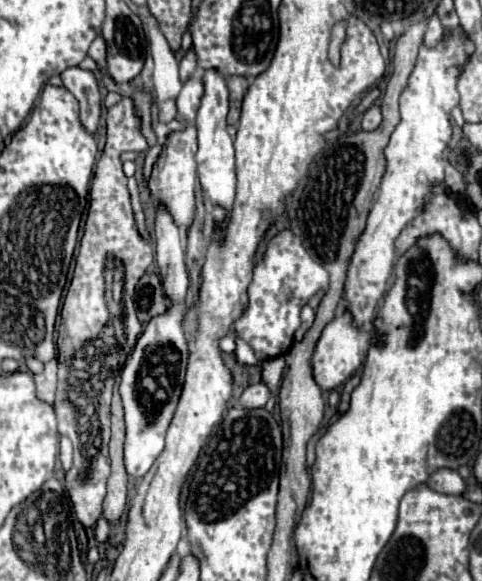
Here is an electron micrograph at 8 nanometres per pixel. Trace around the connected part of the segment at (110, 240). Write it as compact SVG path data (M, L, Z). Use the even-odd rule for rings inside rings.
M123 97L107 113L107 145L95 167L85 233L75 259L71 287L63 303L57 339L61 365L55 411L59 433L69 437L75 447L73 467L65 473L65 485L75 515L85 527L93 527L101 517L109 477L107 443L111 433L111 389L119 369L141 335L133 295L137 281L153 263L153 249L137 231L127 191L127 177L121 169L119 155L129 149L147 149L147 141L139 133L139 119L135 117L133 101ZM79 351L83 351L81 357Z

